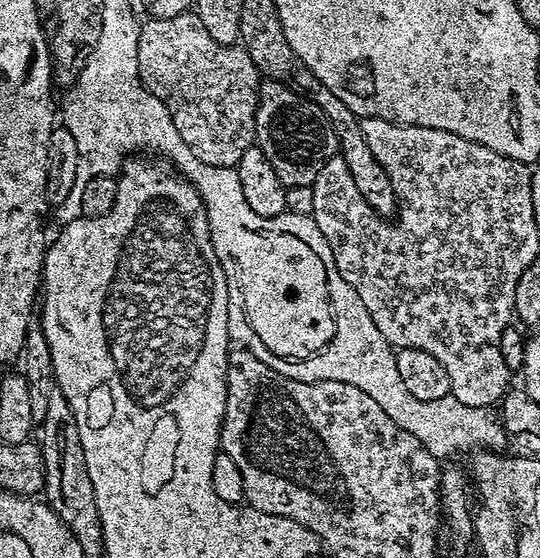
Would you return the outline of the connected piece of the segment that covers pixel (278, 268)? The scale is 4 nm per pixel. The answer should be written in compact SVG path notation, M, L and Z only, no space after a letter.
M99 53L95 57L89 55L83 70L75 84L66 90L62 101L67 109L83 109L83 113L75 113L83 125L79 125L79 133L87 133L87 141L91 141L91 133L111 133L111 153L115 157L126 158L134 149L152 149L152 154L162 155L182 173L191 186L201 195L207 208L209 231L213 239L213 247L217 251L217 259L221 263L221 271L225 271L227 290L229 291L229 320L227 336L232 342L244 345L252 354L254 360L273 367L286 377L298 381L340 381L353 383L353 387L361 387L373 403L377 403L409 435L421 439L425 451L433 456L446 459L450 453L458 449L470 451L503 451L508 448L507 433L503 430L500 414L490 405L485 407L469 407L456 397L448 395L445 398L422 401L414 398L406 390L401 375L398 374L396 350L387 342L385 335L377 331L377 323L365 311L365 303L361 303L361 295L341 279L341 271L337 271L337 263L333 259L333 251L321 235L321 227L311 216L282 213L266 217L257 215L249 203L245 203L245 195L241 195L241 179L238 168L213 167L209 163L201 163L189 147L177 135L177 127L173 127L173 119L157 99L143 85L139 77L137 59L131 55L129 63L107 65L107 57L99 61Z

